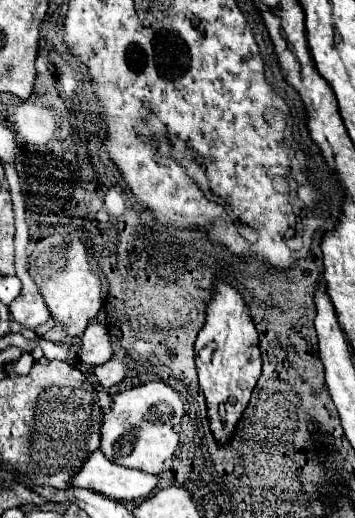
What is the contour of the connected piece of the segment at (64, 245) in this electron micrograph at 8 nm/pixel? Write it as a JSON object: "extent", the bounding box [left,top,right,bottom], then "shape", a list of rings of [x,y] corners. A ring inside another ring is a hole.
{"extent":[29,234,101,336],"shape":[[[53,234],[35,244],[29,256],[29,276],[37,284],[51,318],[61,326],[67,336],[81,336],[87,324],[101,308],[101,278],[91,270],[89,252],[73,234]]]}

